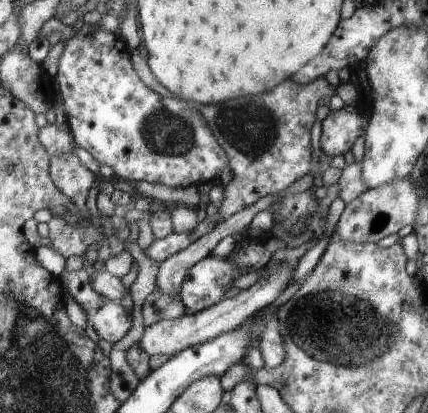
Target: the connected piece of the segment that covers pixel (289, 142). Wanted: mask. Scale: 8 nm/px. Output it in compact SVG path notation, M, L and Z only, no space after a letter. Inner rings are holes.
M325 76L319 77L316 81L308 85L302 85L298 82L292 83L290 79L284 81L284 85L278 85L270 93L256 95L256 97L242 97L242 99L232 99L220 105L195 105L203 116L207 119L216 139L220 145L227 151L229 157L230 169L233 178L224 186L224 196L218 209L217 218L204 218L196 228L188 233L174 233L165 238L155 238L153 243L146 249L144 254L153 260L161 263L171 255L177 254L186 248L189 248L195 241L201 237L207 236L230 217L235 216L239 211L254 205L263 197L285 192L290 186L293 186L300 178L303 178L312 169L312 143L310 143L310 133L316 121L316 109L320 107L322 97L330 91L330 83Z

